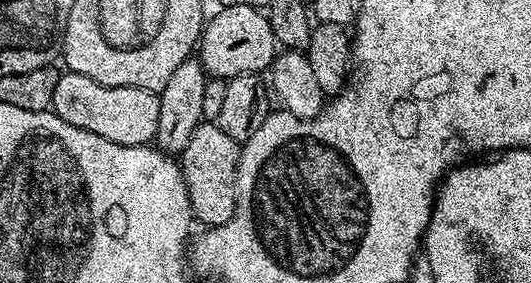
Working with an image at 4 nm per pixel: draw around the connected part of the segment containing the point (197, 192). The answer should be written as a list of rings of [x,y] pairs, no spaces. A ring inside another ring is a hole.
[[[202,122],[195,134],[191,136],[191,142],[187,144],[184,151],[179,154],[179,167],[181,177],[187,190],[189,199],[189,211],[194,221],[202,220],[202,225],[212,226],[222,224],[231,219],[235,214],[237,205],[237,167],[241,157],[241,144],[235,138],[223,134],[223,130],[216,122]]]

